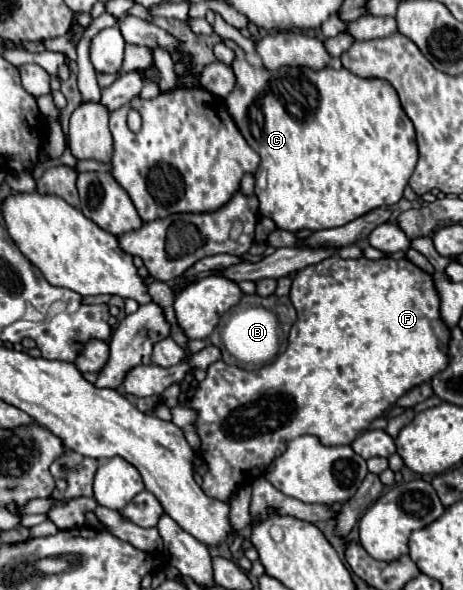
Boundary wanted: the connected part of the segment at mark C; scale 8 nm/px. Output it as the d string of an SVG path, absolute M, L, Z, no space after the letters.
M236 58L232 64L232 70L236 74L236 88L226 96L226 108L230 112L230 116L234 118L238 130L242 132L242 136L246 138L246 142L250 144L250 148L260 154L262 162L254 174L255 189L254 194L260 200L260 214L268 216L276 222L278 228L288 230L288 232L296 232L296 230L322 230L322 228L338 228L344 226L360 216L364 216L366 212L380 208L380 206L392 206L402 198L404 186L408 184L410 174L414 172L414 166L418 162L418 148L416 148L416 136L414 136L414 126L412 120L406 116L406 112L402 110L400 98L396 94L396 90L392 88L392 84L388 84L388 80L380 80L380 78L360 78L352 72L348 72L346 68L334 70L332 66L326 66L322 70L312 70L312 68L280 68L280 70L266 70L266 68L254 68L250 66L244 58Z

